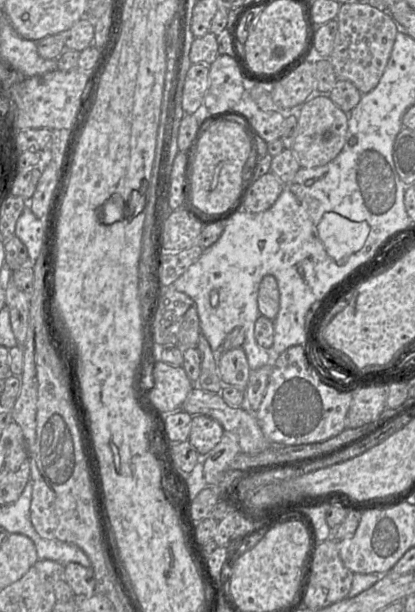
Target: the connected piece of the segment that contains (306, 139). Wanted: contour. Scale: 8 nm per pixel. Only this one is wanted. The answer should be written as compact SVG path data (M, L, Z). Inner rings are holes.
M314 94L296 110L298 128L292 151L301 168L323 166L342 150L348 131L348 113L342 111L328 94Z

